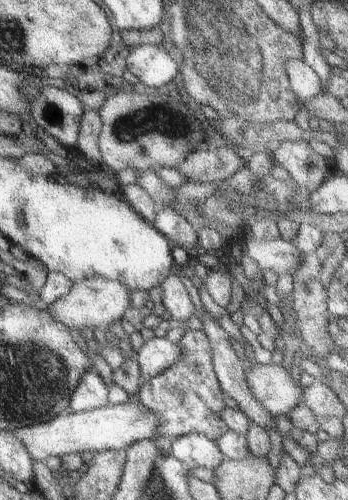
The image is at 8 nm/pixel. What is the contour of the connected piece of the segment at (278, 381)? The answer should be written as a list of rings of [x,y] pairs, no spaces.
[[[255,362],[250,370],[243,372],[243,382],[251,398],[254,398],[254,401],[272,417],[288,414],[298,402],[303,400],[300,388],[292,382],[289,372],[285,372],[280,364],[259,365]]]

